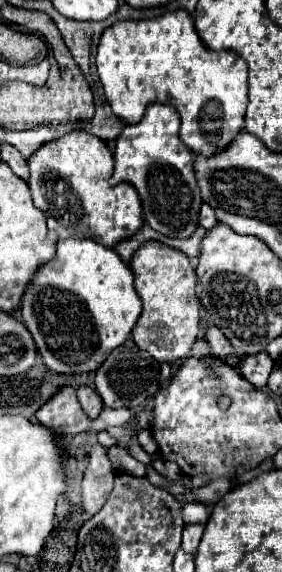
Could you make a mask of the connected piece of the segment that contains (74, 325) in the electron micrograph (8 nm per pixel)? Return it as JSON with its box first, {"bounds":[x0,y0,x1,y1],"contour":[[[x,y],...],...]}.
{"bounds":[18,239,142,375],"contour":[[[60,239],[56,259],[42,265],[22,297],[18,317],[32,333],[44,365],[62,375],[96,371],[132,333],[142,313],[132,269],[114,249],[92,239]]]}

